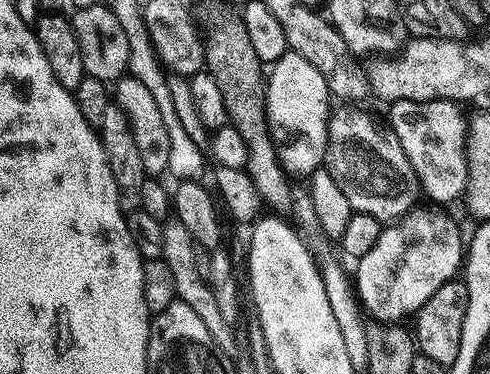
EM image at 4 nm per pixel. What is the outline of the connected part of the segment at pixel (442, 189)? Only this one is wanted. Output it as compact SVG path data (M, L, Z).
M453 100L428 102L398 101L387 106L390 128L398 135L410 167L414 167L423 196L437 206L447 206L447 201L459 202L468 187L468 123L466 113Z

